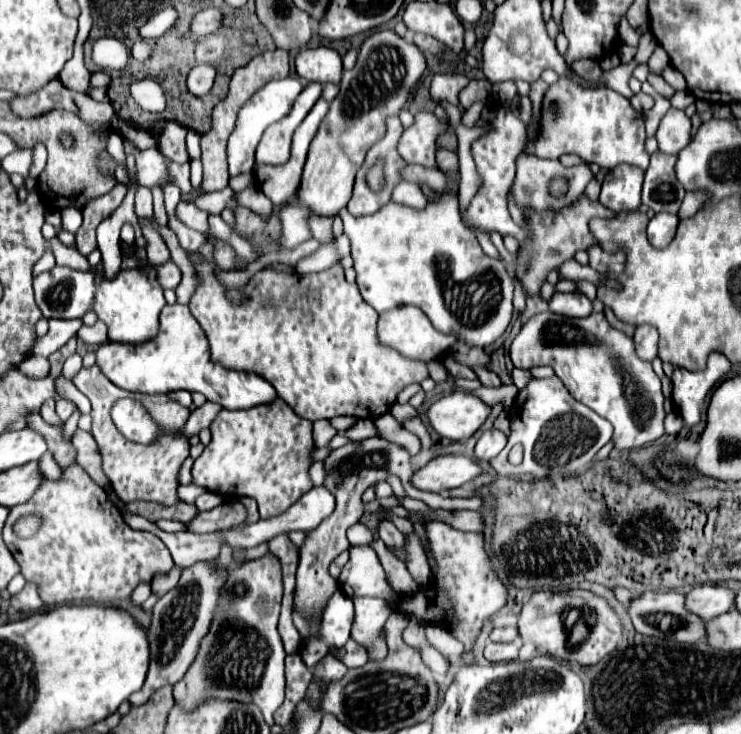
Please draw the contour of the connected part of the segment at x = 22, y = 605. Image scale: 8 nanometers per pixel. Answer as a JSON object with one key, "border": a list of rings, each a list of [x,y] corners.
{"border":[[[27,583],[21,593],[11,595],[11,607],[15,611],[27,611],[27,613],[39,611],[43,607],[43,601],[41,601],[41,597],[37,593],[37,585],[35,583]]]}

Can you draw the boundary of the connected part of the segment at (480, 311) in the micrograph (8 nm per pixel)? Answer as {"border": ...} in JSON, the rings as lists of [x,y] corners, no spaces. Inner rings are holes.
{"border":[[[443,195],[441,203],[429,203],[423,211],[413,211],[405,205],[387,203],[381,211],[365,217],[353,217],[341,209],[343,231],[351,241],[353,267],[357,271],[357,285],[363,299],[377,311],[389,311],[401,305],[419,307],[441,333],[453,333],[471,347],[487,347],[503,335],[513,315],[513,279],[499,259],[487,257],[475,235],[463,225],[459,215],[459,201],[455,195]],[[441,259],[447,263],[441,271]]]}

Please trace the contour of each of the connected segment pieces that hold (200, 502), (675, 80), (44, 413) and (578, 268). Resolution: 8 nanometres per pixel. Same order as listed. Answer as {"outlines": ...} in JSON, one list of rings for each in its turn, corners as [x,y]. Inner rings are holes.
{"outlines":[[[[205,491],[203,495],[199,495],[199,497],[195,499],[195,505],[197,505],[199,511],[211,511],[211,509],[217,507],[221,501],[223,501],[221,495],[213,495],[213,493]]],[[[671,65],[667,66],[662,72],[664,80],[671,85],[676,91],[687,89],[687,84],[683,75]]],[[[47,399],[43,405],[41,405],[41,417],[47,421],[47,423],[61,423],[57,413],[55,413],[55,401],[53,399]]],[[[567,259],[565,263],[559,265],[559,275],[565,277],[565,279],[589,279],[593,281],[595,285],[599,283],[601,275],[597,271],[593,271],[591,267],[587,265],[579,265],[575,259]]]]}

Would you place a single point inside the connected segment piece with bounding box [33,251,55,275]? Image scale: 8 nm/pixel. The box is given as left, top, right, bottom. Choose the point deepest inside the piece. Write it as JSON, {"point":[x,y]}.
{"point":[47,262]}

